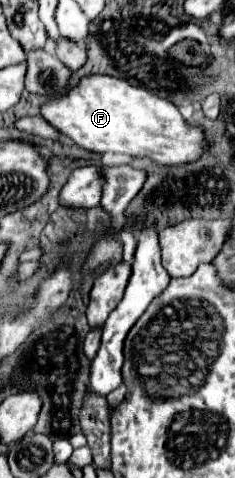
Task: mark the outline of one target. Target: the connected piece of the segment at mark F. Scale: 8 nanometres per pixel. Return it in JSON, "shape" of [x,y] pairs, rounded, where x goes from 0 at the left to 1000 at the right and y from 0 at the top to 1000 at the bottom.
{"shape":[[[438,155],[353,163],[285,201],[174,222],[174,243],[362,314],[626,331],[685,347],[838,339],[898,305],[872,268],[813,264],[711,205],[643,197],[609,180],[566,180],[540,167]]]}

